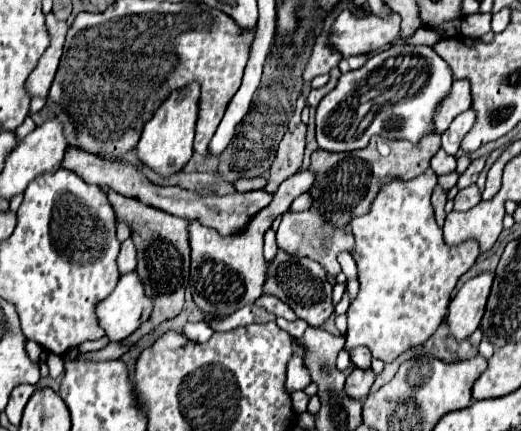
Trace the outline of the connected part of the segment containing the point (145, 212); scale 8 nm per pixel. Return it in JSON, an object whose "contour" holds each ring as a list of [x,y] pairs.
{"contour":[[[107,189],[107,197],[113,205],[115,215],[127,219],[131,225],[131,237],[135,241],[137,261],[139,261],[137,273],[145,285],[145,293],[155,301],[155,309],[153,309],[153,315],[149,317],[149,321],[145,321],[135,331],[135,335],[125,339],[125,343],[135,343],[143,335],[151,333],[165,319],[177,317],[183,309],[183,295],[185,295],[185,287],[189,283],[189,261],[191,261],[187,221],[173,217],[173,215],[167,215],[155,207],[147,207],[147,205],[139,203],[137,199],[123,197],[111,189]]]}

